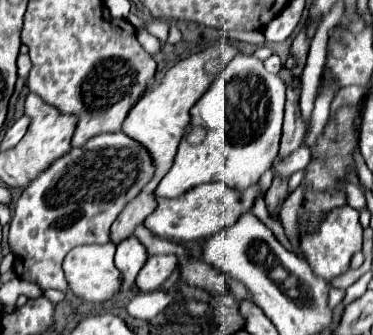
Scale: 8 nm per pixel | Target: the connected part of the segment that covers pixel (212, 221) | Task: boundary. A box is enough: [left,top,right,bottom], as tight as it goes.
[146,183,262,241]

